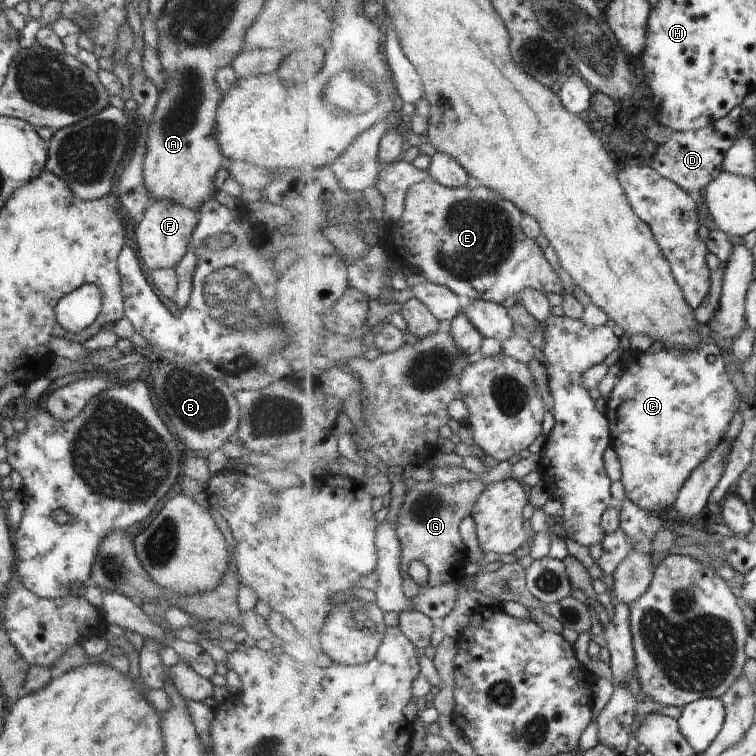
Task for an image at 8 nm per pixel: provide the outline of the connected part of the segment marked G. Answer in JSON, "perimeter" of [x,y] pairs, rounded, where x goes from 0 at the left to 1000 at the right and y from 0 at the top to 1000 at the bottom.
{"perimeter":[[[630,632],[624,636],[606,638],[597,643],[586,643],[579,638],[556,638],[538,652],[538,659],[528,676],[525,704],[533,721],[533,759],[536,761],[536,783],[542,791],[552,791],[561,776],[545,765],[542,746],[556,741],[567,751],[569,767],[565,775],[578,776],[595,770],[610,770],[616,765],[616,751],[622,745],[619,722],[611,714],[608,693],[624,683],[628,668],[646,648],[643,635]]]}

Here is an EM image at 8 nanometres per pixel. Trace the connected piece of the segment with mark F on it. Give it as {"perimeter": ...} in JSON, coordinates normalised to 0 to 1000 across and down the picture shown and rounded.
{"perimeter":[[[206,265],[189,284],[188,292],[181,294],[177,310],[183,319],[183,333],[188,347],[198,358],[228,356],[233,353],[243,336],[251,328],[251,315],[262,296],[265,278],[249,278],[235,267]]]}

